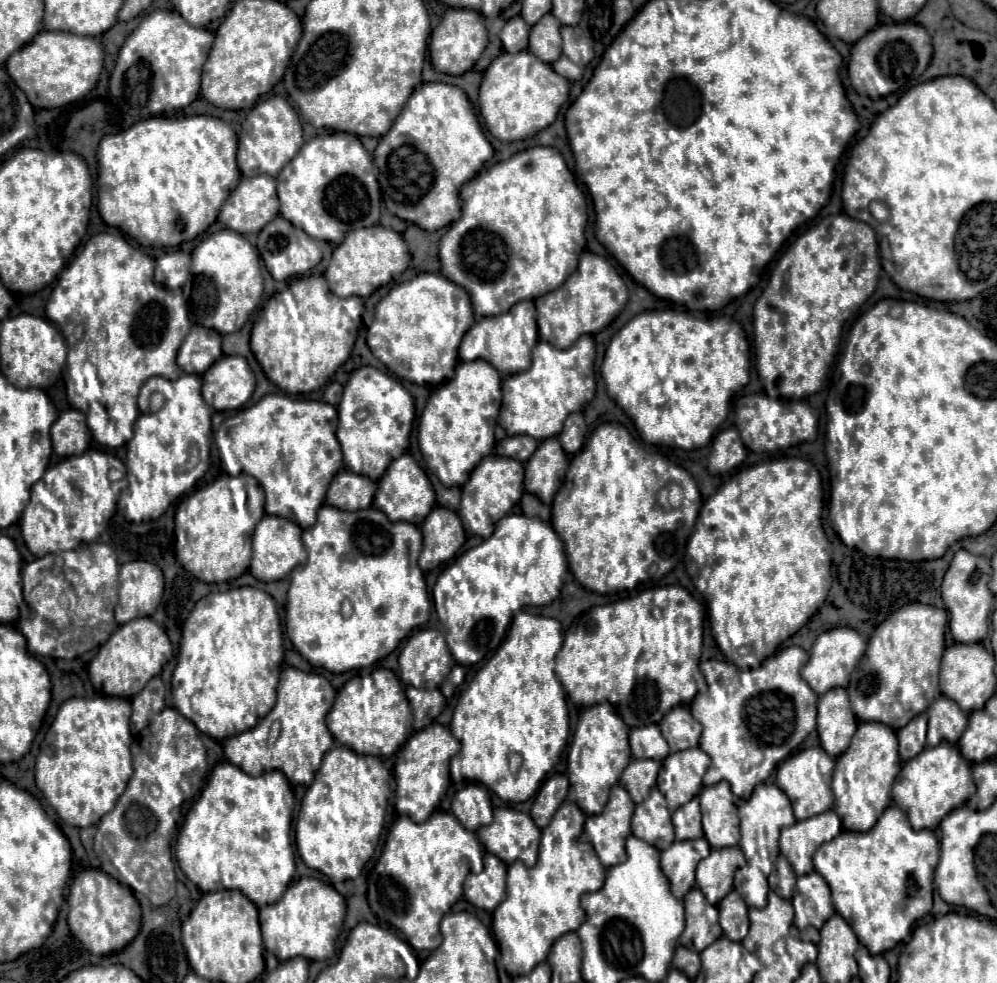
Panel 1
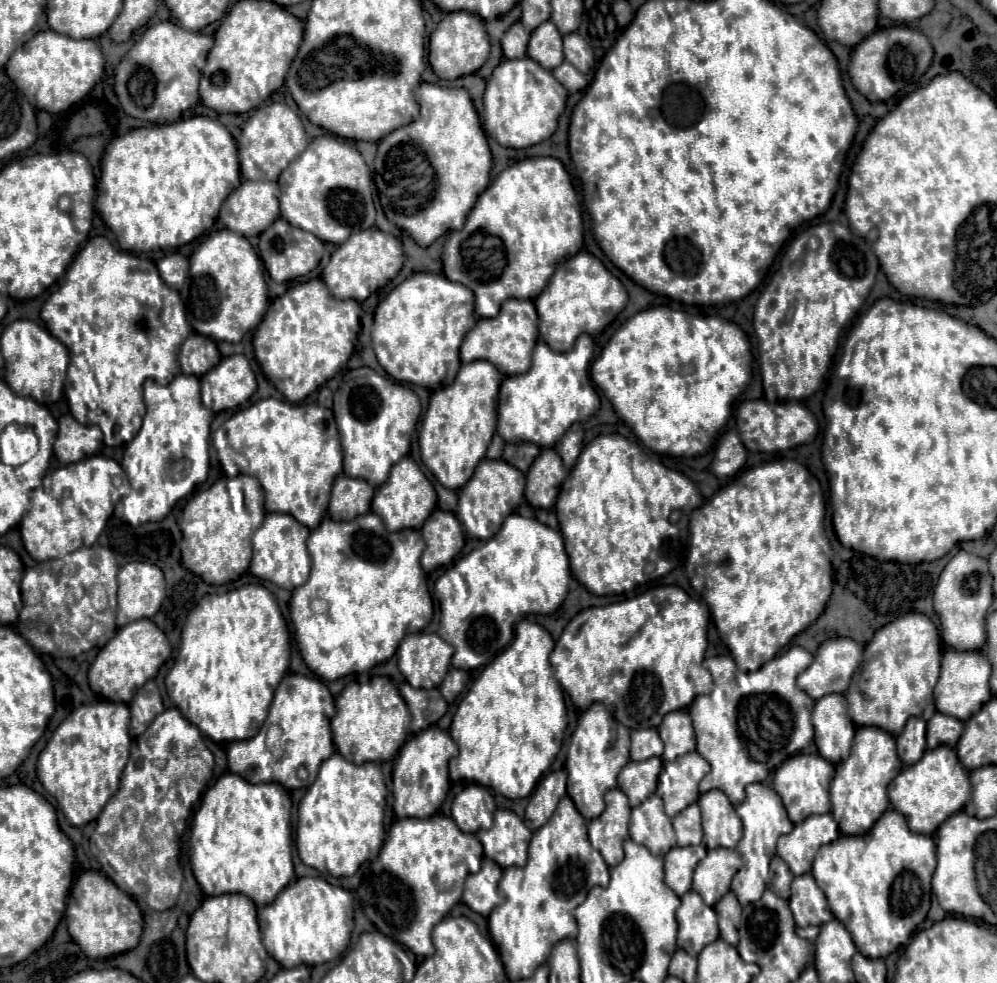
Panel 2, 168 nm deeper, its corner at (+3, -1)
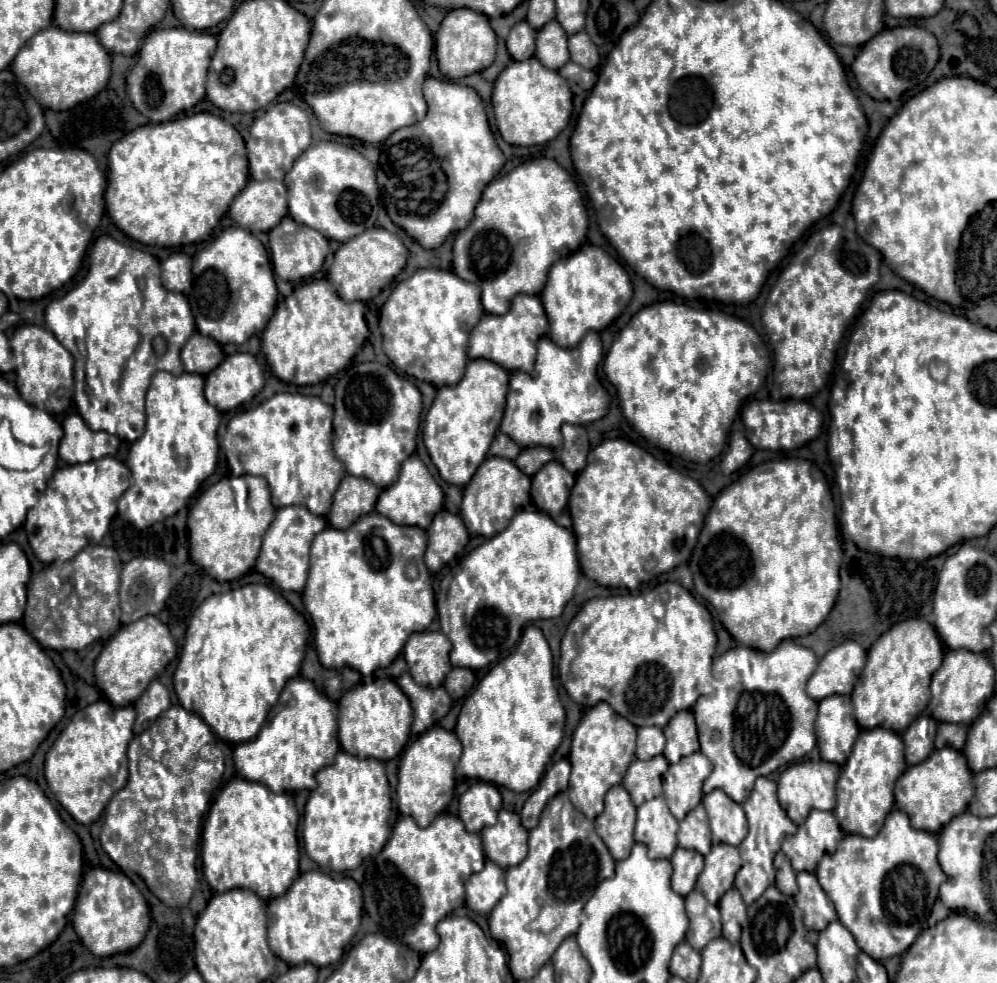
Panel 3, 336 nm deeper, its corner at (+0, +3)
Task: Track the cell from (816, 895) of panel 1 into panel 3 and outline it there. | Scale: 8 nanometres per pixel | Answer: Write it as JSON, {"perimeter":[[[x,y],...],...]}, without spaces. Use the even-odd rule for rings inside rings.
{"perimeter":[[[813,872],[797,874],[799,894],[795,896],[797,906],[803,910],[803,922],[809,930],[823,930],[829,922],[837,918],[833,902],[825,896]]]}

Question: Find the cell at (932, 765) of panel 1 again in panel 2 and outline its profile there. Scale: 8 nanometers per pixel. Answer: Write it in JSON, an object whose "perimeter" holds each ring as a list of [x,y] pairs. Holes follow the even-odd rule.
{"perimeter":[[[950,746],[926,750],[918,764],[904,768],[890,784],[890,804],[902,812],[908,828],[920,834],[934,834],[938,826],[952,814],[960,812],[970,798],[968,772],[962,768],[956,752]]]}

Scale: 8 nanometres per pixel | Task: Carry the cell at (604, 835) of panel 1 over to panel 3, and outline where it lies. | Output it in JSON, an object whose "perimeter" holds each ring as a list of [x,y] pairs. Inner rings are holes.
{"perimeter":[[[613,786],[605,796],[605,810],[595,818],[595,830],[605,840],[611,856],[615,860],[625,860],[633,846],[633,826],[635,826],[635,804],[629,792],[621,786]]]}

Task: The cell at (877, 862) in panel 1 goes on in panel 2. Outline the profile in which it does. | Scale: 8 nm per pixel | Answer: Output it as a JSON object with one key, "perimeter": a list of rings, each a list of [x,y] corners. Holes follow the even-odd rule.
{"perimeter":[[[886,810],[882,814],[882,818],[878,820],[878,824],[874,824],[874,828],[866,834],[866,836],[840,836],[834,844],[826,844],[818,850],[818,856],[814,858],[814,866],[812,866],[812,876],[816,880],[816,884],[822,888],[822,892],[826,894],[826,900],[828,900],[828,906],[832,910],[832,914],[846,926],[846,930],[852,934],[854,938],[854,944],[858,948],[858,952],[866,958],[886,958],[890,952],[894,952],[898,946],[906,944],[912,934],[916,932],[916,928],[924,922],[928,910],[930,910],[930,898],[932,898],[932,892],[930,892],[930,878],[934,874],[934,864],[936,864],[936,848],[934,848],[934,840],[932,836],[926,836],[926,834],[916,834],[912,832],[908,826],[906,826],[906,818],[896,812],[896,810]]]}

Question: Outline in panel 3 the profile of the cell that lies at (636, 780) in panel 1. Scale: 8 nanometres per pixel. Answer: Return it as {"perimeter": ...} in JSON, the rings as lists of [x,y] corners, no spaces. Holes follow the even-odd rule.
{"perimeter":[[[655,756],[651,760],[633,760],[625,772],[623,786],[629,792],[635,806],[641,806],[645,800],[661,796],[661,776],[669,768],[665,756]]]}

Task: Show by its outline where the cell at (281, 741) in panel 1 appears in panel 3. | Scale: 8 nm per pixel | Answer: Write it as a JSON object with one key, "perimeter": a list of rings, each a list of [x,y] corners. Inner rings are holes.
{"perimeter":[[[295,676],[283,688],[261,732],[233,750],[237,776],[269,786],[273,792],[299,792],[317,786],[315,774],[329,766],[339,752],[337,704],[313,680]]]}

